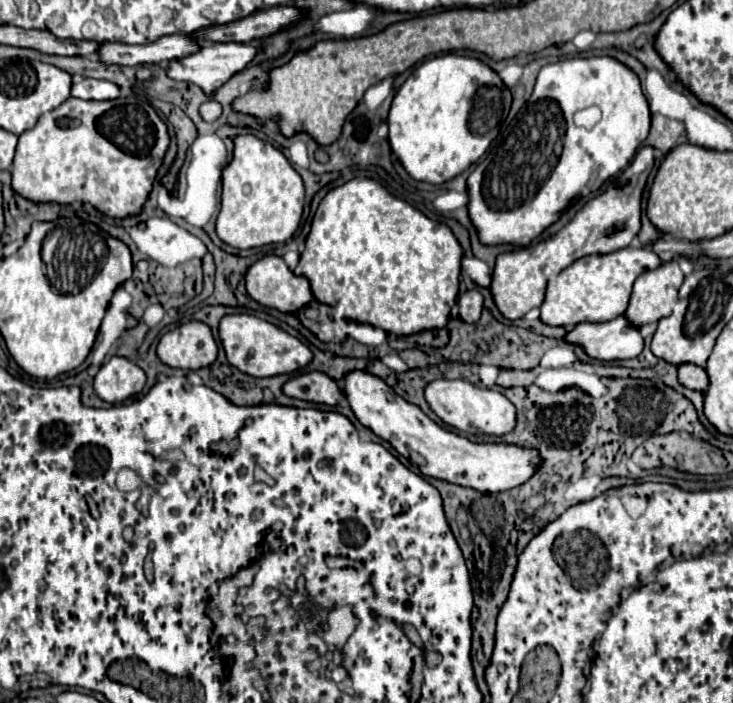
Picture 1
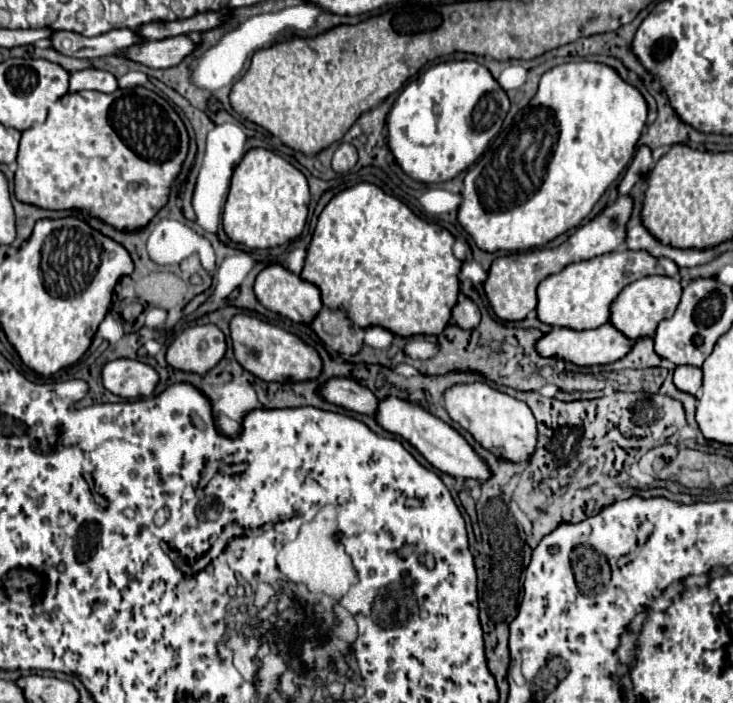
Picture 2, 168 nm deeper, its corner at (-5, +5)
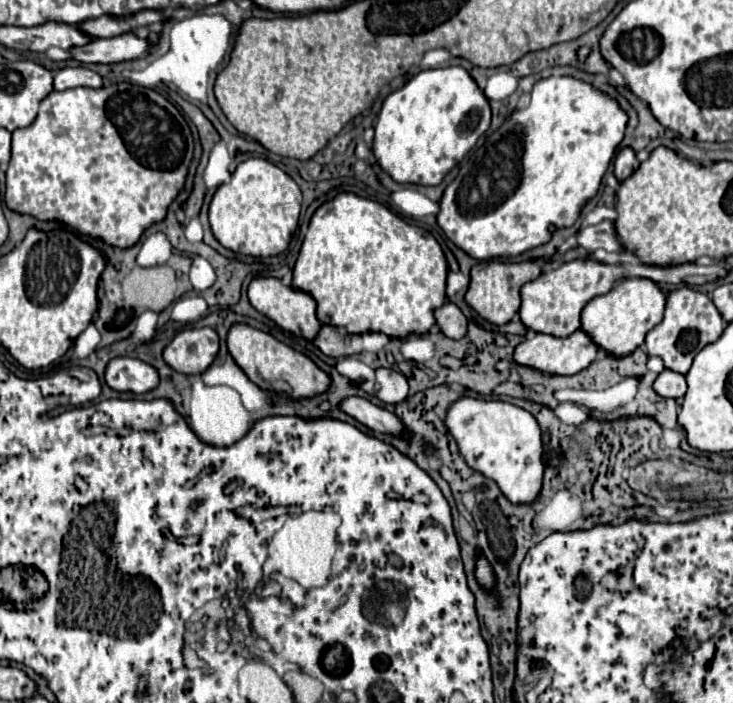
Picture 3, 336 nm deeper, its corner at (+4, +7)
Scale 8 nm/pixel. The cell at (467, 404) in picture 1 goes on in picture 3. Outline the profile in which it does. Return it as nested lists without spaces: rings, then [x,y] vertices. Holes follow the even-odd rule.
[[[464,397],[448,409],[446,417],[446,427],[456,439],[458,451],[464,457],[464,461],[484,477],[492,479],[504,497],[510,503],[532,503],[542,487],[542,477],[544,477],[544,465],[542,465],[542,439],[540,439],[540,427],[538,421],[524,409],[496,401],[496,399],[476,399],[476,397]]]

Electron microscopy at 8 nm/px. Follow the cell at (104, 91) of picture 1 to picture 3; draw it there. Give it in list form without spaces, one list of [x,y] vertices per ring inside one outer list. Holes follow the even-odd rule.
[[[66,67],[54,73],[54,89],[64,91],[72,87],[92,87],[100,89],[102,87],[102,77],[86,67]]]

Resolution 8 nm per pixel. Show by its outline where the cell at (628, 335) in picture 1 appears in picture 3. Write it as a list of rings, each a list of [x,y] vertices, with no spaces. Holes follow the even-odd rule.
[[[576,331],[570,337],[552,337],[552,335],[542,335],[542,333],[526,333],[526,339],[514,349],[514,361],[532,367],[536,371],[544,371],[550,375],[574,375],[586,369],[598,353],[598,347],[590,341],[590,337],[584,331]]]

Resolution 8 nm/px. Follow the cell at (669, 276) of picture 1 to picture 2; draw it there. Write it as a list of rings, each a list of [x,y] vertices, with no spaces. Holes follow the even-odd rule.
[[[649,275],[643,277],[631,285],[627,285],[619,297],[611,305],[611,323],[623,331],[629,339],[639,339],[645,335],[653,335],[659,321],[669,319],[681,299],[681,281],[679,277],[667,277],[667,275]]]

